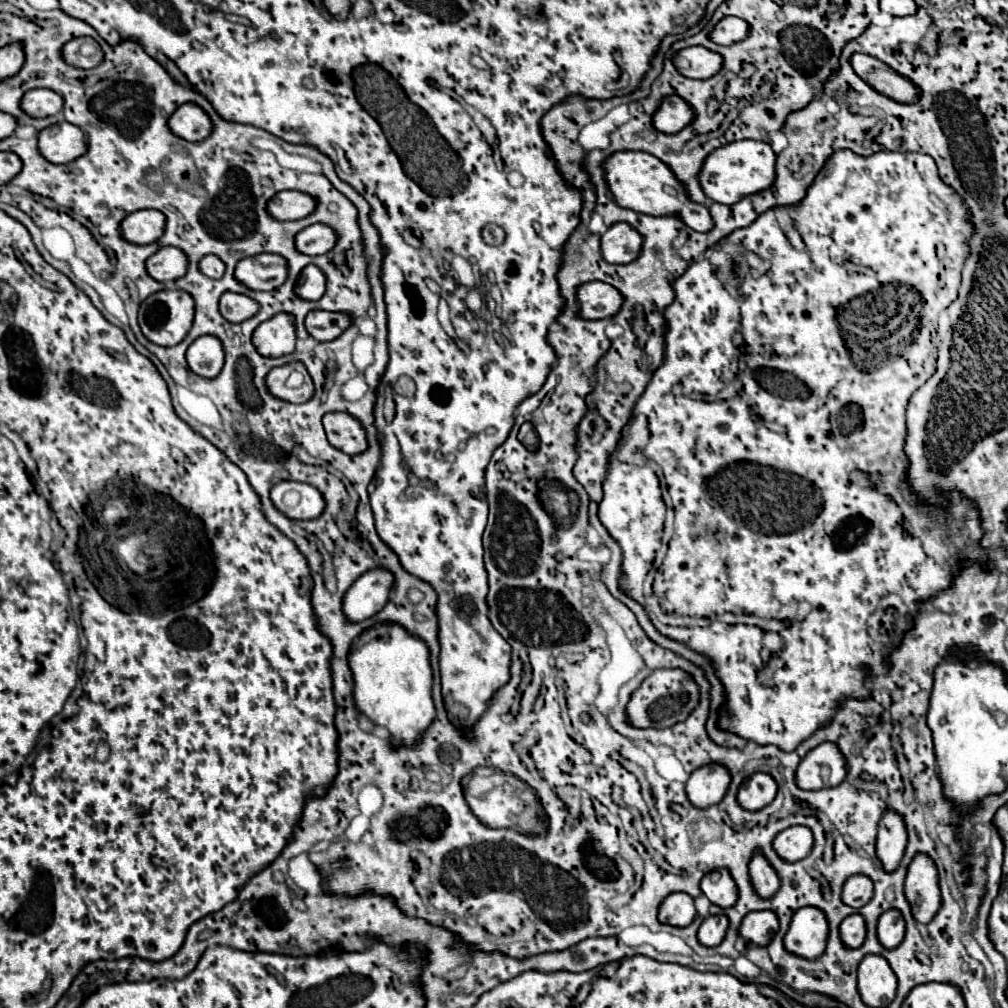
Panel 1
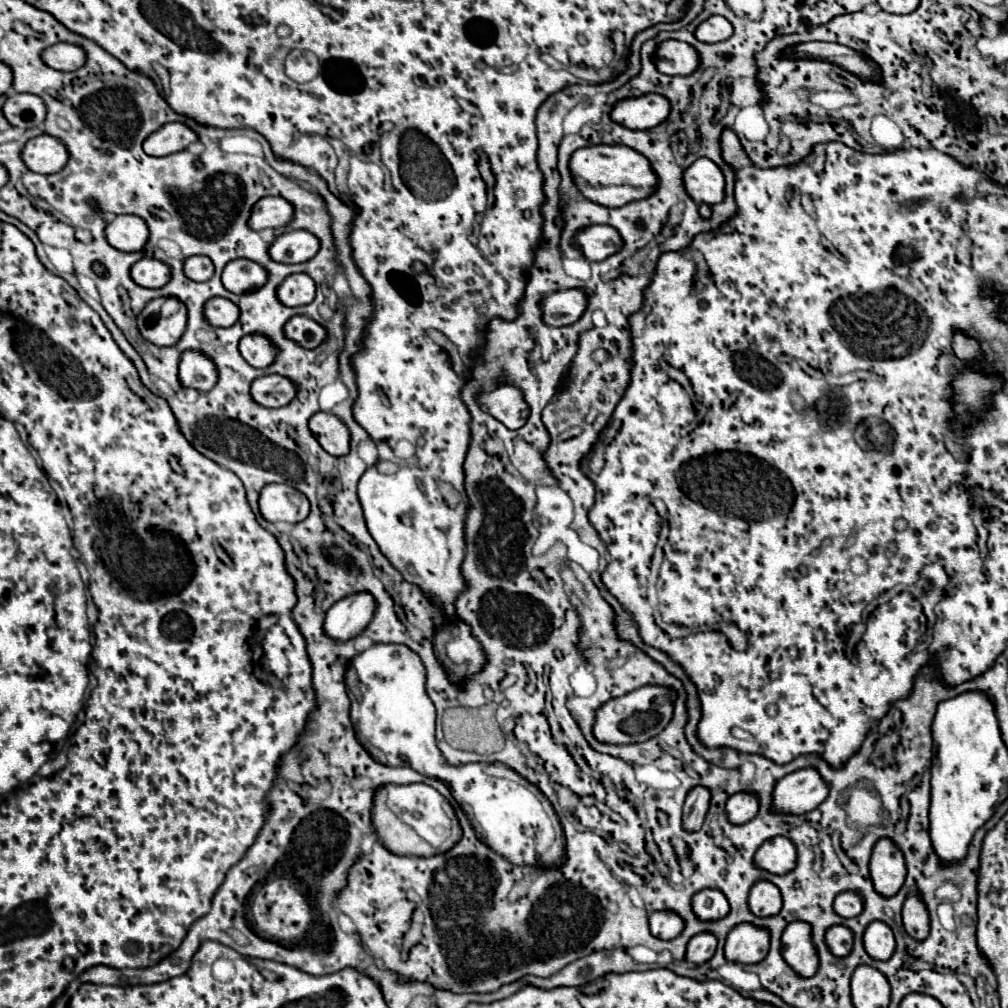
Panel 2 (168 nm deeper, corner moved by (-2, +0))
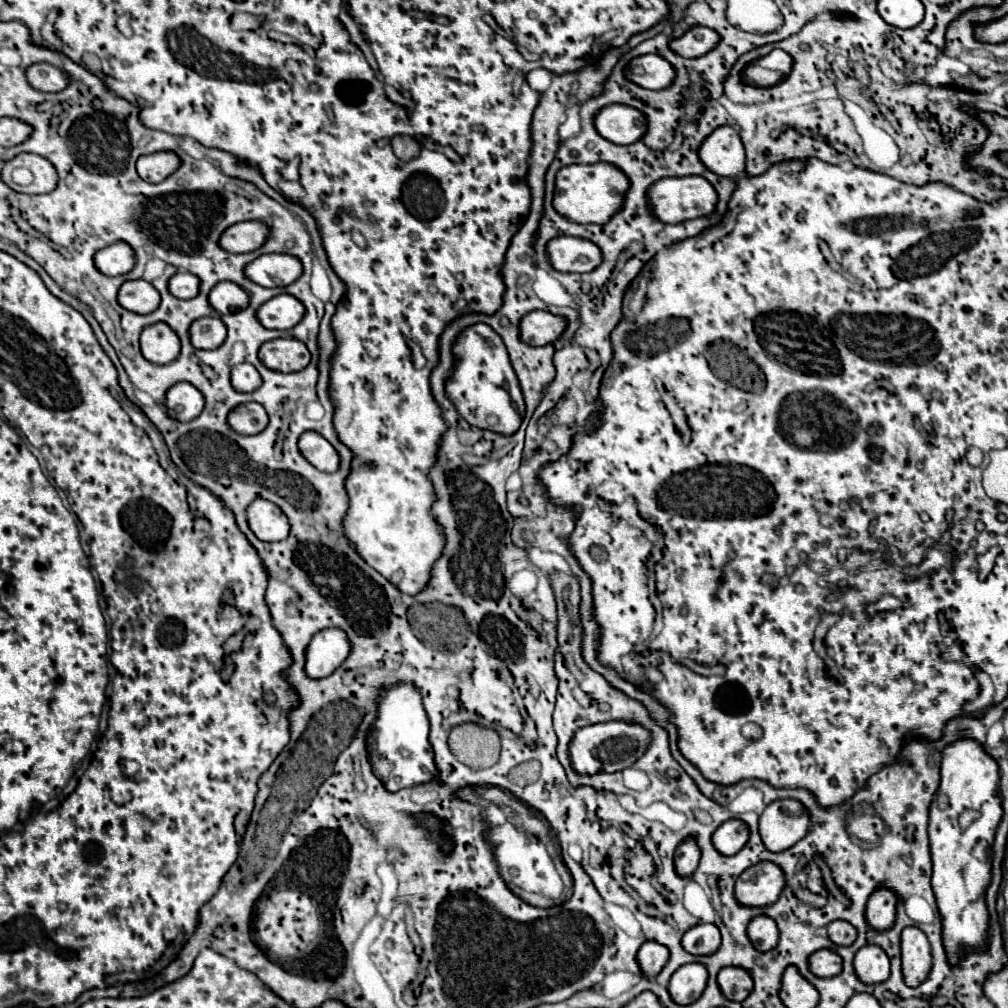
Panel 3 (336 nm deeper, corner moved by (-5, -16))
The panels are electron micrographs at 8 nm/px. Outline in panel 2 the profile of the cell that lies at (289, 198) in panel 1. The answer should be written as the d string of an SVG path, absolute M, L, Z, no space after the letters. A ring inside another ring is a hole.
M266 196L256 202L256 208L252 208L248 226L256 232L260 232L262 228L280 228L292 220L292 212L292 206L284 198Z

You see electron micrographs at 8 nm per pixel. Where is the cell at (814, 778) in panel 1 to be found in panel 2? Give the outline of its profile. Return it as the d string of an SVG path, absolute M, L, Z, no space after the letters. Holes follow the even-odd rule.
M796 770L776 782L772 810L800 816L814 810L828 796L828 786L816 770Z

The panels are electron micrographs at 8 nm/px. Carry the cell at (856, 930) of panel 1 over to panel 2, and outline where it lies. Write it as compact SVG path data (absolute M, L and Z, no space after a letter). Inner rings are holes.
M832 926L824 934L824 942L828 944L828 950L834 956L844 958L852 950L852 932L846 926Z

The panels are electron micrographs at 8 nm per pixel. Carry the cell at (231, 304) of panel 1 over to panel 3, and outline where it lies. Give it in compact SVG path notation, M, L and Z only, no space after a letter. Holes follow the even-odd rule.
M215 316L195 320L189 332L191 332L191 344L201 350L213 350L221 346L227 338L227 326L223 324L221 318Z

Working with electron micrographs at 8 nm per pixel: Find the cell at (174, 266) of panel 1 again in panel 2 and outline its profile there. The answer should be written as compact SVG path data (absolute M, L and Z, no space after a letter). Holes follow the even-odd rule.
M142 258L130 268L130 276L142 288L162 288L170 280L170 268L156 258Z

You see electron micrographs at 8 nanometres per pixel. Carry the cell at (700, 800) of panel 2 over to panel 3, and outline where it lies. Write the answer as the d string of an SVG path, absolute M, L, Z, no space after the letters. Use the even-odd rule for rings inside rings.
M687 836L675 852L675 868L681 876L691 876L699 864L701 850L697 846L697 840L693 836Z

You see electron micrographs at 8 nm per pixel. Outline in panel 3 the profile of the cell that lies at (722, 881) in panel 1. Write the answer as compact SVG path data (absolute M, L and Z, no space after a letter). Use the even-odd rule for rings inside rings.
M695 924L683 936L683 948L695 956L711 954L721 944L721 932L715 924Z

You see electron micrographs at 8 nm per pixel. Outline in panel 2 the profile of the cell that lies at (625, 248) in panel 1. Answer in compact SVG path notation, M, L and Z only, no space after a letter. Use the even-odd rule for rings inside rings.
M592 224L588 228L580 228L574 234L572 242L592 262L604 260L604 258L612 256L614 252L618 252L622 248L620 234L612 226L600 226L600 224Z

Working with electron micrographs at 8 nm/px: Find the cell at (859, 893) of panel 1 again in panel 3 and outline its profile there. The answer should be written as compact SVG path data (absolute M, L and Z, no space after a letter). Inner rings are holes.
M835 920L835 922L831 922L831 924L827 926L827 930L829 930L829 938L831 938L835 944L839 944L839 946L849 946L849 944L853 944L855 938L857 938L855 926L849 924L847 920Z

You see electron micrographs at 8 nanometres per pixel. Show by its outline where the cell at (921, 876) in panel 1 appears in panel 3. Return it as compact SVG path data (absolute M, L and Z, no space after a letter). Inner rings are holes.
M907 926L901 934L903 978L907 986L919 986L931 970L931 946L917 926Z

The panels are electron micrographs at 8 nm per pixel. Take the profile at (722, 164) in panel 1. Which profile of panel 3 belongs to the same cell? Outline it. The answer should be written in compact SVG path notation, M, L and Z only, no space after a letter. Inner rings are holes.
M703 176L663 178L649 188L649 204L661 222L677 224L713 214L717 192Z

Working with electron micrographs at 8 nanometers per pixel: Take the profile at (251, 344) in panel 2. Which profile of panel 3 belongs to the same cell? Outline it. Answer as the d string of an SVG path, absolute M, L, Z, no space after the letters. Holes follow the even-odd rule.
M241 362L231 370L231 384L233 388L239 388L239 392L253 392L263 384L263 380L253 364Z

